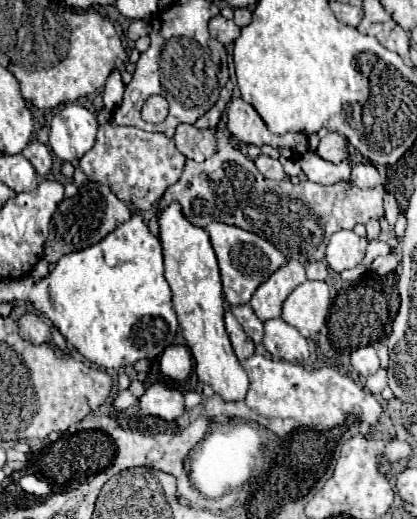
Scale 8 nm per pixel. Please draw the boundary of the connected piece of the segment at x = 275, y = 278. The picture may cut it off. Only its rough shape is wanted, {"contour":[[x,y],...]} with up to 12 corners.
{"contour":[[298,261],[284,263],[252,295],[260,321],[280,317],[290,291],[306,281]]}

